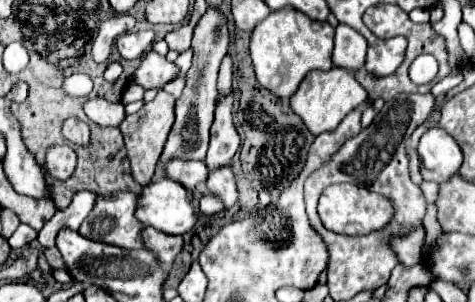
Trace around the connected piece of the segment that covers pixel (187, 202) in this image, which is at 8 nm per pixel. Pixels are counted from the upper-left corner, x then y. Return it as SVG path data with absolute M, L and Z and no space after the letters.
M160 179L144 187L136 217L144 225L152 225L164 233L184 235L196 225L198 211L192 205L192 193L182 183Z

